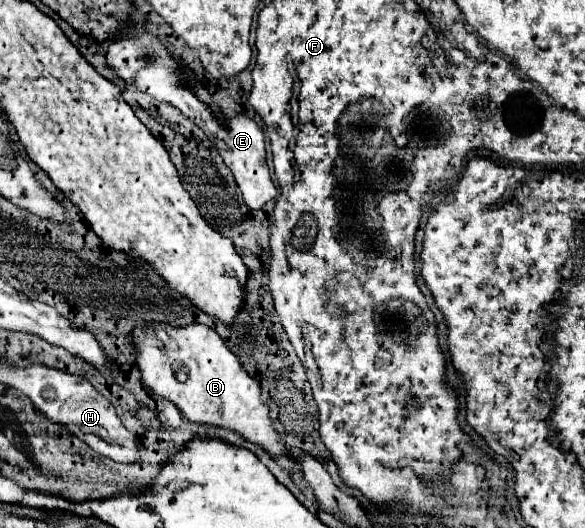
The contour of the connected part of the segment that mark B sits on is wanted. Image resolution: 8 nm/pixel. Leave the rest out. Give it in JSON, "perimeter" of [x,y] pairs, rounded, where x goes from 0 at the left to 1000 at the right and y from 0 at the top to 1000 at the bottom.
{"perimeter":[[[340,612],[313,623],[292,616],[244,616],[231,623],[227,642],[244,725],[265,748],[296,763],[320,797],[402,816],[415,831],[450,847],[480,888],[504,903],[504,919],[515,926],[525,922],[504,869],[467,813],[460,775],[446,759],[439,722],[412,695],[409,680],[388,661],[385,646],[364,623]]]}

